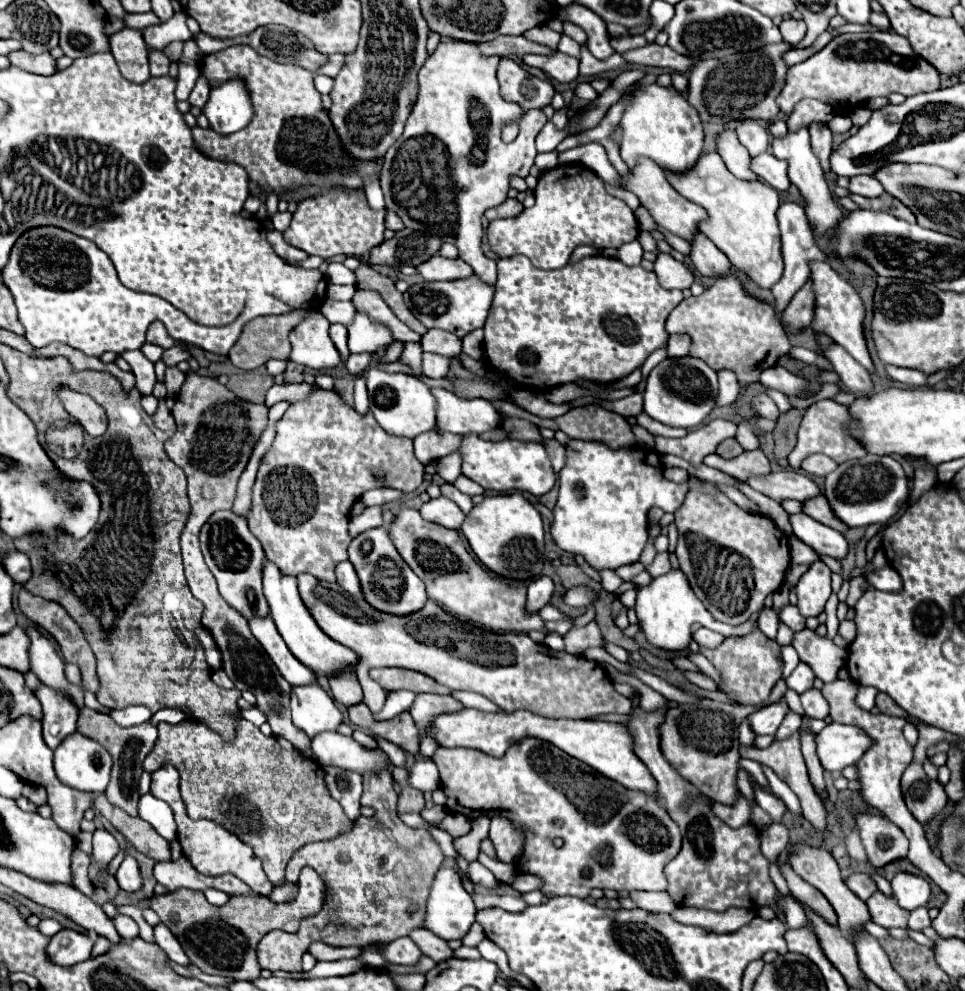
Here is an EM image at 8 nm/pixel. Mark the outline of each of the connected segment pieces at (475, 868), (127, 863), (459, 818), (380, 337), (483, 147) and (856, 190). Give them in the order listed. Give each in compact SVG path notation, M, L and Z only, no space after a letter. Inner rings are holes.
M472 862L472 864L470 864L470 880L472 880L474 884L484 886L484 888L494 888L494 886L496 886L494 874L492 874L488 868L484 868L480 862Z
M132 856L124 858L124 862L120 864L120 868L116 872L116 878L120 882L120 888L126 892L136 892L142 888L142 876L140 876L138 864Z
M448 812L441 823L428 823L448 832L454 839L466 835L471 830L471 821L461 813Z
M356 316L348 326L348 346L352 352L378 352L390 348L394 336L384 324L374 324L368 316Z
M440 42L436 50L428 56L426 64L420 68L418 100L412 108L412 114L408 116L404 134L386 152L380 170L380 184L386 208L396 212L406 228L412 228L416 232L428 232L430 236L438 236L442 242L454 244L460 252L460 258L468 262L474 274L488 286L494 286L496 282L496 262L486 258L482 252L482 216L488 208L496 208L508 198L508 182L512 176L528 176L538 154L534 148L534 138L548 122L542 110L528 110L524 114L518 104L508 104L506 100L502 100L496 80L498 62L500 56L484 56L472 42ZM512 120L520 120L520 134L514 142L506 144L500 138L500 126ZM450 178L454 180L452 190L434 190L434 184L448 182Z
M854 176L854 178L850 178L848 190L852 190L852 194L860 194L860 196L868 196L868 198L876 198L884 192L882 184L874 176Z

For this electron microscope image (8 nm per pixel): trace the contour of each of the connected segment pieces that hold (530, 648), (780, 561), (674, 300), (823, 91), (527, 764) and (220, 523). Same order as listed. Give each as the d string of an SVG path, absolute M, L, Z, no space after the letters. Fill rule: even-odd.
M300 574L296 578L298 578L298 590L302 596L302 602L306 604L308 612L312 614L316 624L322 628L322 632L328 634L332 640L358 652L362 660L358 668L360 670L358 680L368 678L364 670L370 670L370 668L402 666L408 670L418 670L452 690L470 690L470 692L482 694L504 712L530 710L530 712L550 716L550 718L596 718L602 714L630 714L632 712L632 702L624 696L618 696L608 674L604 678L604 668L600 668L598 662L586 660L580 654L554 652L548 646L530 640L528 634L510 634L510 632L496 634L480 626L474 626L470 622L462 622L458 618L454 618L452 622L452 614L444 612L434 602L428 602L420 612L414 612L410 616L392 616L392 614L378 612L362 598L356 598L344 592L338 584L320 586L320 582L312 574Z
M696 482L684 504L674 512L678 528L676 556L680 570L688 576L690 588L706 610L718 620L732 626L746 622L764 608L764 598L776 592L790 566L790 548L784 532L762 516L736 506L724 494L708 496Z
M512 256L506 260L498 260L498 282L496 282L496 292L494 292L494 302L492 310L488 314L486 326L484 326L484 350L486 350L486 364L502 374L506 374L514 386L518 388L536 388L536 390L548 390L560 384L568 382L596 382L596 384L612 384L634 372L644 364L644 360L660 346L666 344L668 332L664 328L668 314L682 302L682 292L680 290L666 290L658 284L656 274L644 270L642 266L626 266L618 258L606 258L606 256L586 256L578 262L568 262L564 268L558 270L538 270L530 264L526 256Z
M896 32L840 34L824 50L820 50L806 62L790 66L788 76L786 76L786 86L782 94L778 96L778 106L786 116L790 116L796 102L800 102L802 98L816 98L820 102L830 104L836 110L836 114L850 114L862 102L876 98L876 96L888 96L892 92L898 92L908 98L908 96L914 96L920 92L932 92L938 88L940 88L940 72L936 72L936 68L932 68L932 64L928 64L922 56L916 56L916 52L910 48L904 36L898 36Z
M536 738L510 746L502 758L492 758L468 748L438 748L432 762L440 770L444 794L454 798L458 806L482 812L496 810L500 816L514 820L512 824L524 832L524 848L516 862L516 870L520 874L538 876L542 880L540 892L546 898L568 894L588 898L594 888L614 892L666 890L668 880L664 876L664 866L672 860L672 826L676 824L654 796L632 792L560 748ZM554 838L564 840L562 848L554 848Z
M232 510L214 512L200 530L200 546L210 572L218 580L224 600L248 620L254 616L268 616L268 602L262 594L264 550L248 530L246 518L236 516Z

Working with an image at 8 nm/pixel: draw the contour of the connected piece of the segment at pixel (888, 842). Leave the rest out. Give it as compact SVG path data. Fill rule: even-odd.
M860 814L856 818L856 828L874 868L882 868L894 860L906 858L908 840L904 832L888 818L876 814Z

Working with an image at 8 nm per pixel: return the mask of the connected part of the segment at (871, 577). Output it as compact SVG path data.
M890 566L884 568L874 568L868 572L862 572L862 576L866 578L866 582L876 588L876 590L884 590L884 592L898 592L902 588L902 580L900 576L896 576L896 570Z

